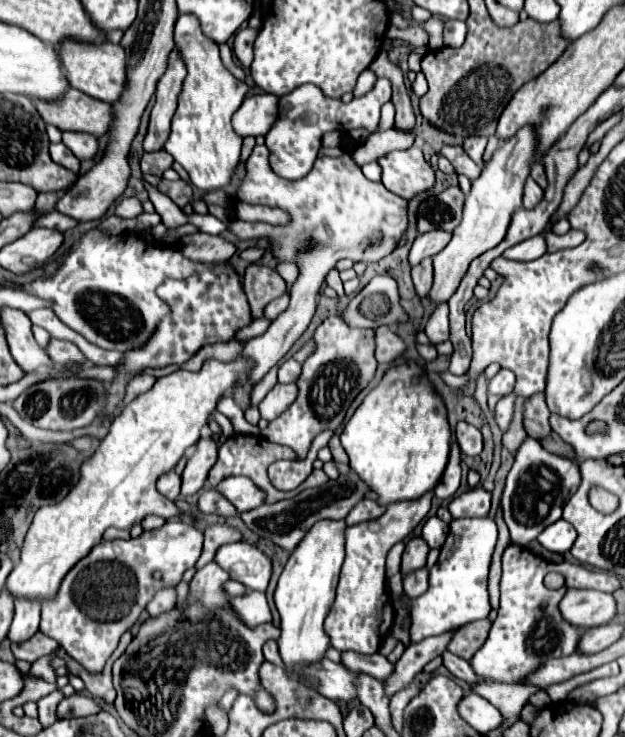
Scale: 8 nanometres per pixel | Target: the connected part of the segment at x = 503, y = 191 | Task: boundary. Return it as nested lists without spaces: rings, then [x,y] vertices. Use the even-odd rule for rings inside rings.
[[[520,130],[516,138],[504,142],[504,146],[494,152],[482,174],[472,182],[472,190],[464,202],[462,222],[452,232],[450,244],[434,256],[434,286],[428,294],[434,302],[446,302],[456,292],[470,262],[504,240],[512,212],[522,206],[522,188],[530,174],[532,150],[536,150],[532,130]]]

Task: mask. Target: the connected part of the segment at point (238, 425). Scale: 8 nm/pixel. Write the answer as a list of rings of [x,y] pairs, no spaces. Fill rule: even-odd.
[[[226,396],[226,398],[220,400],[218,410],[230,418],[236,434],[238,434],[238,432],[242,432],[242,434],[258,434],[258,428],[250,426],[250,424],[244,420],[244,410],[242,410],[230,396]]]

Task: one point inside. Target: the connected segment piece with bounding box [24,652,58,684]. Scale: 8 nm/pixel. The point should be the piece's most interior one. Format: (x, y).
(42, 668)

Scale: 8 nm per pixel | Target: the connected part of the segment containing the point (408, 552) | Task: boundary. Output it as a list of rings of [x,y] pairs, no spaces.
[[[414,538],[406,544],[406,550],[402,554],[402,574],[412,574],[420,568],[426,566],[426,556],[428,556],[428,546],[422,538]]]

